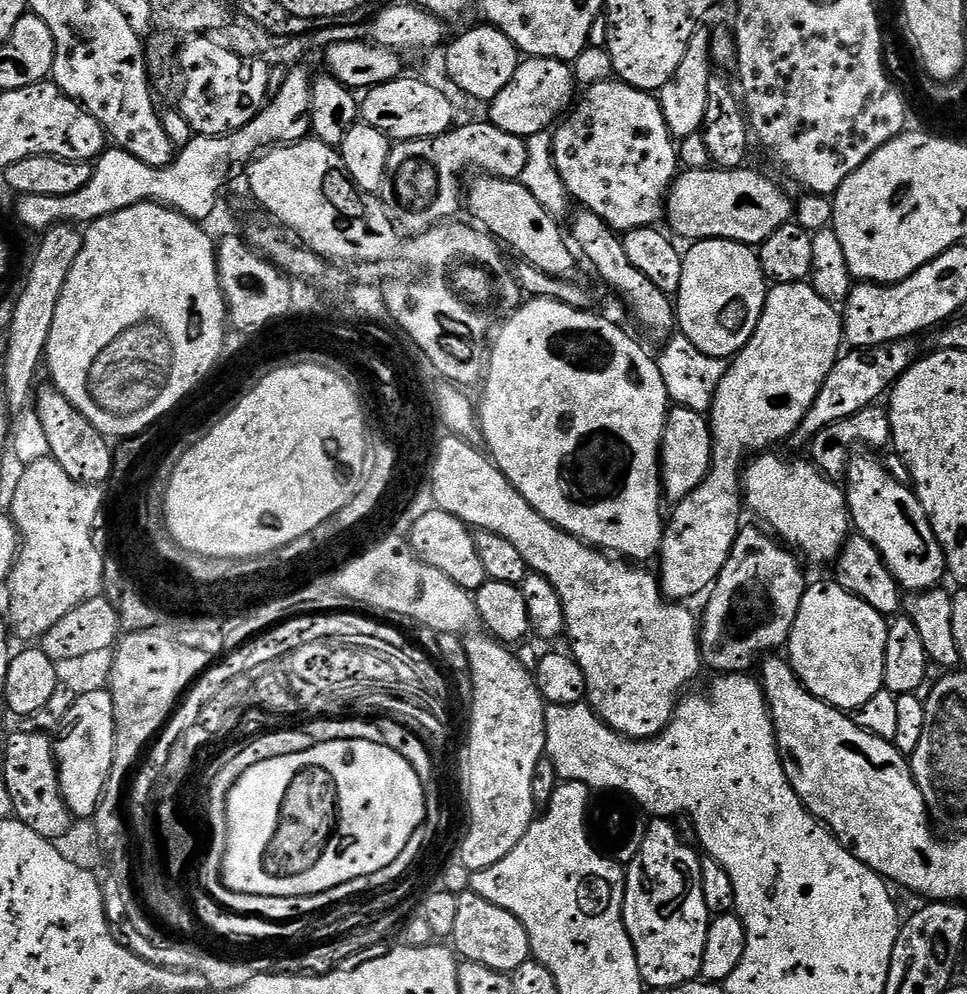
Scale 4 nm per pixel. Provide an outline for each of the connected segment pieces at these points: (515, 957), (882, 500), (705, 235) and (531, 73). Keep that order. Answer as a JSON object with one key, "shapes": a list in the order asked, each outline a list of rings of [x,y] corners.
{"shapes":[[[[468,894],[466,898],[464,896],[459,903],[458,916],[450,940],[461,957],[464,955],[466,959],[473,960],[492,972],[505,974],[515,972],[518,966],[530,959],[532,947],[524,924],[518,922],[518,918],[510,914],[510,910],[502,910],[502,906],[494,906],[494,902],[486,902],[475,894]]],[[[854,458],[848,464],[846,495],[848,497],[848,515],[851,527],[859,535],[866,537],[878,549],[880,557],[884,560],[884,565],[892,571],[892,576],[901,589],[908,591],[909,588],[909,593],[915,594],[937,587],[941,583],[940,579],[946,576],[944,548],[934,534],[932,523],[922,506],[922,502],[908,484],[895,480],[881,461],[879,464],[876,460]]],[[[709,166],[681,171],[668,189],[667,227],[687,242],[733,240],[749,246],[765,244],[780,227],[793,219],[794,200],[792,204],[791,198],[770,177],[748,167]]],[[[523,59],[510,82],[489,103],[489,123],[525,140],[531,136],[543,135],[548,130],[547,127],[553,127],[557,123],[556,118],[573,105],[576,84],[571,68],[573,67],[567,61],[558,59]]]]}

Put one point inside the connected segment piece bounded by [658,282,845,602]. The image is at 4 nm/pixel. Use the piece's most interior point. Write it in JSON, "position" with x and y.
{"position":[765,394]}

